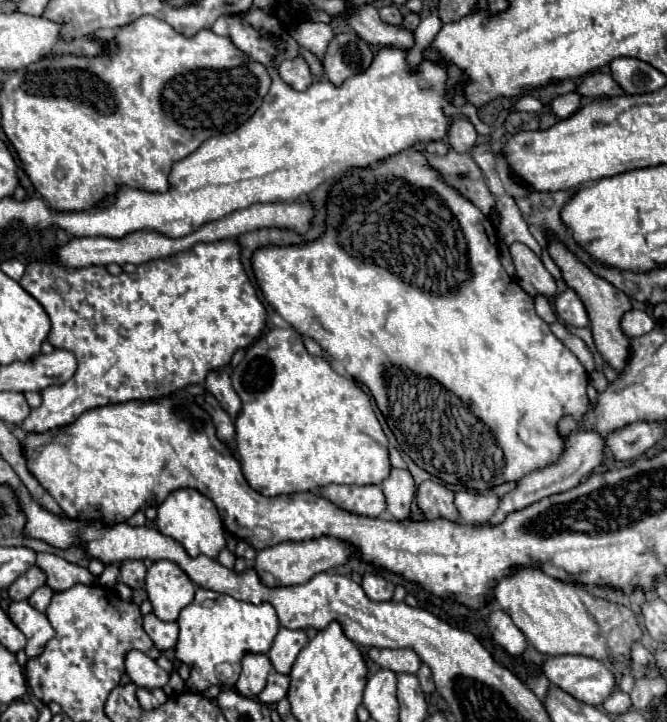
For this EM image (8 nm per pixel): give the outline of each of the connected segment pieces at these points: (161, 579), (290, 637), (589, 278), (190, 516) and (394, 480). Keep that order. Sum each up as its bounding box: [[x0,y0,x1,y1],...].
[[145,559,197,621],[269,627,307,673],[549,241,631,373],[155,489,225,559],[381,469,415,521]]

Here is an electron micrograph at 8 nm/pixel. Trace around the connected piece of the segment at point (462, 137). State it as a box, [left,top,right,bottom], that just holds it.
[447,117,477,153]

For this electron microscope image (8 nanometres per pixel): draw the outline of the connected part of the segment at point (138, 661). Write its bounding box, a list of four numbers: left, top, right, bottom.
[125,649,169,689]

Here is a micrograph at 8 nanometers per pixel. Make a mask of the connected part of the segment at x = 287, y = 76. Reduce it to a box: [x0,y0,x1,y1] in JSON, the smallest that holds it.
[279,57,313,91]

